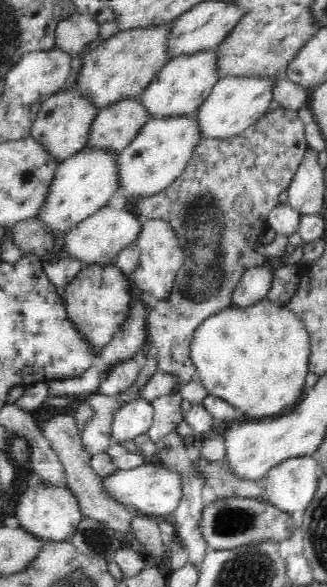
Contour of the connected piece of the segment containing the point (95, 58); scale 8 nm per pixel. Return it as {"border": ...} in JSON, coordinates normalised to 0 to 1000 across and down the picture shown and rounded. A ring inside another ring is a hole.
{"border":[[[514,36],[511,41],[364,51],[333,66],[291,73],[248,94],[248,118],[229,138],[245,157],[269,164],[306,187],[355,170],[431,162],[511,109],[514,63],[523,63],[529,39],[532,36]]]}

